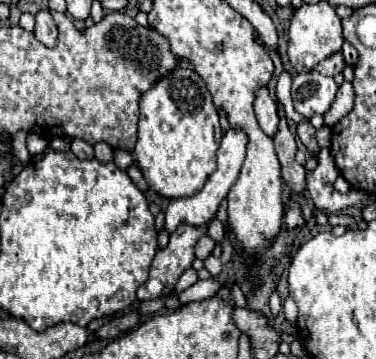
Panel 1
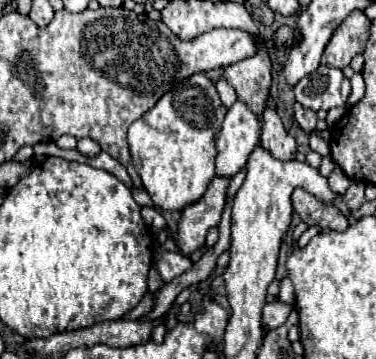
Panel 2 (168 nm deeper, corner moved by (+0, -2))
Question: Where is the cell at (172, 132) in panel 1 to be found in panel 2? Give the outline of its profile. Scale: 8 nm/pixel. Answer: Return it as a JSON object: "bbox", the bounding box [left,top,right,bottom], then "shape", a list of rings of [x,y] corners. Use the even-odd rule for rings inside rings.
{"bbox":[129,74,227,210],"shape":[[[193,74],[129,126],[133,166],[157,208],[183,210],[205,194],[215,176],[215,140],[225,114],[227,108],[219,100],[215,84],[205,74]]]}

